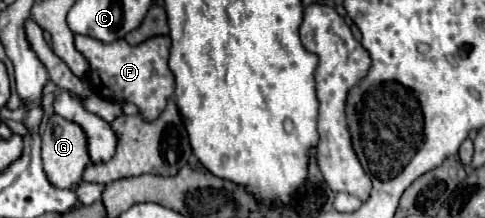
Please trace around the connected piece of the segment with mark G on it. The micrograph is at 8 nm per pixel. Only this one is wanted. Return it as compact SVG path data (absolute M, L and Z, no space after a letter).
M52 115L42 133L42 163L46 177L54 187L72 189L82 179L84 167L90 163L88 135L84 135L84 129L60 115Z

